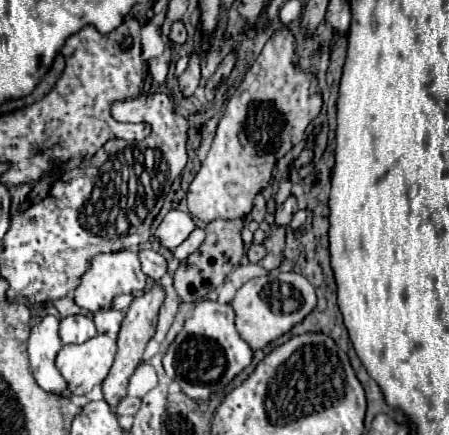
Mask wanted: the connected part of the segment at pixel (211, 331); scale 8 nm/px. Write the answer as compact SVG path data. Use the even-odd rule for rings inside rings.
M199 301L185 321L183 331L169 345L163 367L165 373L179 383L181 391L197 401L213 399L223 387L227 387L235 375L251 365L253 351L239 337L235 329L235 311L231 305L221 305L217 301Z

